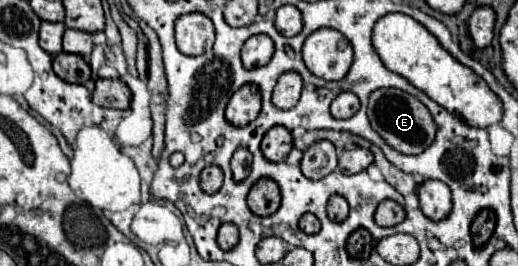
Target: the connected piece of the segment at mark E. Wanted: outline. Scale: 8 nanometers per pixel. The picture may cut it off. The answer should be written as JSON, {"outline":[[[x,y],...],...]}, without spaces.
{"outline":[[[395,88],[375,90],[369,96],[367,114],[369,114],[371,126],[387,140],[387,144],[403,154],[421,154],[423,150],[427,150],[427,146],[431,146],[431,142],[435,142],[437,130],[435,130],[435,120],[431,118],[431,112],[415,96],[403,90],[395,90]]]}

